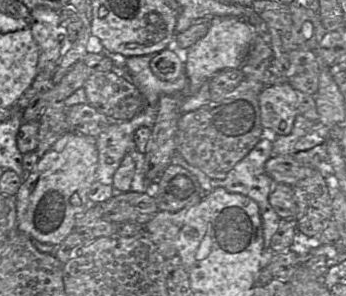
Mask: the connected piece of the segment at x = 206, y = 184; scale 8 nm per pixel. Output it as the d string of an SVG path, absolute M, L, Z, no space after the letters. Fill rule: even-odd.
M261 138L255 147L239 163L237 163L232 170L228 172L224 179L212 179L208 177L199 168L188 163L177 151L175 151L171 159L172 164L182 166L189 170L197 178L201 188L205 192L212 192L216 188L224 188L232 193L243 194L257 202L261 210L262 225L264 230L262 268L268 266L271 256L274 253L271 248L271 240L274 233L277 231L280 219L269 202L269 195L277 183L274 182L274 180L265 171L265 164L272 157L272 146L273 142L266 138Z

